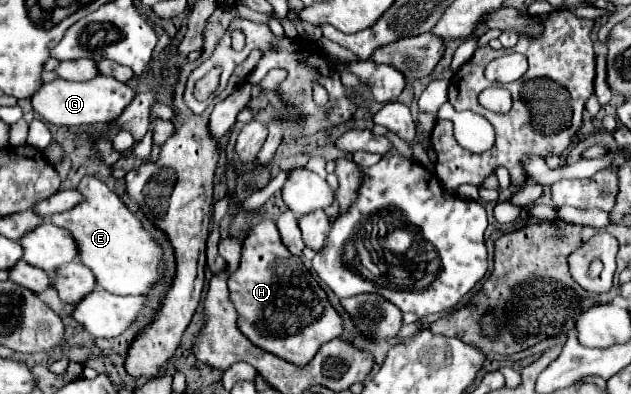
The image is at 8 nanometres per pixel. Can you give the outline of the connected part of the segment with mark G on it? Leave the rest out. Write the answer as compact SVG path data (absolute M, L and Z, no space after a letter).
M99 75L95 81L87 81L87 83L71 83L65 79L45 83L43 89L39 89L31 97L31 103L33 103L35 113L45 123L73 129L73 127L81 127L81 125L109 123L111 119L115 119L123 113L123 109L131 103L133 97L135 97L135 91L129 89L125 83L117 81L115 77Z

